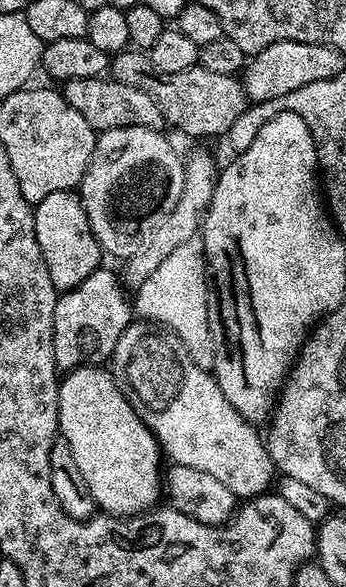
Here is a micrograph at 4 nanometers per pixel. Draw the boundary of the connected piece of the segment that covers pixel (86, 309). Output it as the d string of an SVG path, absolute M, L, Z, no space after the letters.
M99 269L84 277L80 285L59 294L52 321L52 349L59 372L69 373L75 367L102 365L109 360L116 341L132 322L132 299L122 291L124 284L115 272L113 275Z

